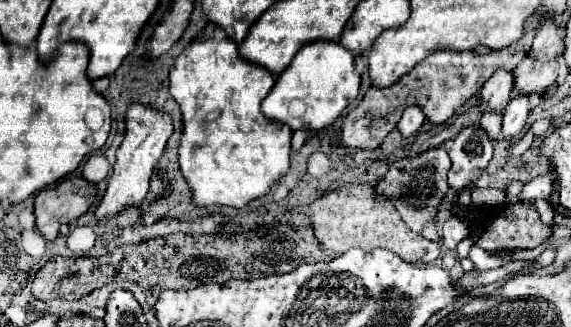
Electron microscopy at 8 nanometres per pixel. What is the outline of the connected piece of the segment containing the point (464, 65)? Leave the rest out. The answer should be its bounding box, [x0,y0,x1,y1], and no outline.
[339,52,507,150]

